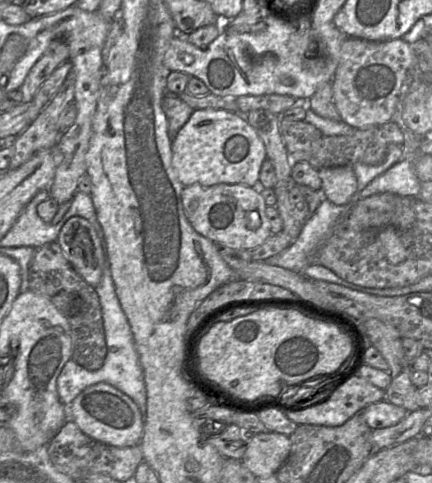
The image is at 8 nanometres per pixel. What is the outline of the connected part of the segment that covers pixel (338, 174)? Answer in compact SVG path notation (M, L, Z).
M334 166L318 170L324 198L335 205L349 202L357 188L357 180L350 166Z

